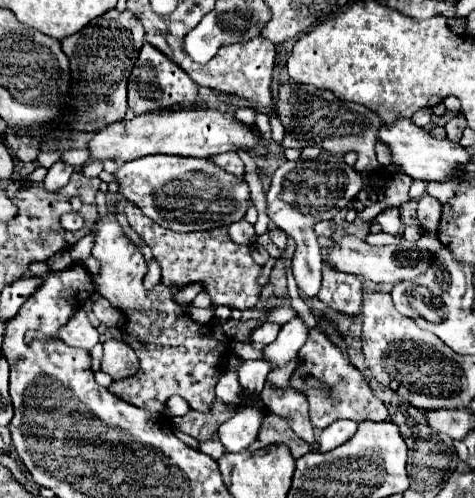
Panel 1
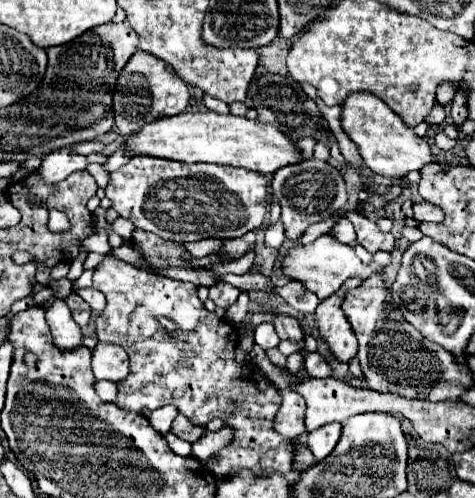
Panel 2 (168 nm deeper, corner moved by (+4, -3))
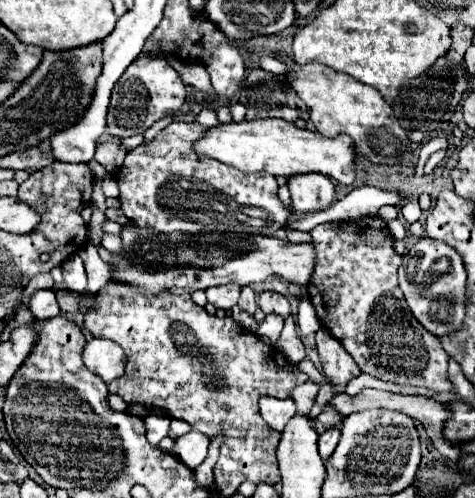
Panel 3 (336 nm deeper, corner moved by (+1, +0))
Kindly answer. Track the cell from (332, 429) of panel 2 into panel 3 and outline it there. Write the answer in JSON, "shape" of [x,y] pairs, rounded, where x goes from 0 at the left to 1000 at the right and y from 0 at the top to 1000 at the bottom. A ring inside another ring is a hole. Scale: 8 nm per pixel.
{"shape":[[[691,859],[674,871],[669,880],[669,904],[674,904],[674,916],[682,924],[691,924],[691,916],[699,912],[699,904],[707,900],[712,892],[712,880],[716,880],[716,863],[712,859]]]}

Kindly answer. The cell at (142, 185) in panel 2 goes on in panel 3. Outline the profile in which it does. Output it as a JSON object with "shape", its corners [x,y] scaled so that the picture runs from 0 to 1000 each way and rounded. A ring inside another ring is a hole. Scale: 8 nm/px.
{"shape":[[[366,245],[337,261],[312,289],[295,289],[274,301],[261,329],[244,345],[253,373],[257,426],[295,458],[320,458],[337,470],[387,466],[387,470],[438,470],[438,466],[509,466],[509,470],[556,470],[573,474],[589,454],[602,450],[611,422],[594,418],[585,402],[585,369],[573,349],[514,349],[488,333],[476,333],[438,313],[417,313],[404,301],[404,285],[417,269],[429,269],[434,253],[417,245]]]}

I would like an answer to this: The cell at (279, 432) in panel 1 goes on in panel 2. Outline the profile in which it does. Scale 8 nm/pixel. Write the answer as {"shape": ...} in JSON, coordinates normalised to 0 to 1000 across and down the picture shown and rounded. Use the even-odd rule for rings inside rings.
{"shape":[[[221,512],[217,528],[200,540],[196,576],[208,580],[225,612],[200,637],[200,669],[208,685],[234,685],[255,693],[276,729],[272,753],[246,769],[251,793],[242,813],[267,825],[301,825],[301,821],[331,821],[343,813],[368,813],[377,829],[385,829],[406,853],[436,853],[444,841],[469,841],[474,857],[491,861],[491,886],[465,902],[453,918],[453,934],[444,950],[457,962],[491,958],[503,942],[524,942],[533,954],[575,954],[592,950],[604,966],[621,962],[617,950],[617,894],[608,882],[592,878],[575,865],[575,833],[592,813],[587,781],[558,757],[558,749],[537,733],[503,733],[495,725],[495,697],[499,697],[499,661],[495,653],[482,657],[474,641],[461,641],[453,629],[440,629],[423,600],[415,596],[415,576],[402,568],[360,564],[322,548],[305,548],[284,540],[280,532]]]}

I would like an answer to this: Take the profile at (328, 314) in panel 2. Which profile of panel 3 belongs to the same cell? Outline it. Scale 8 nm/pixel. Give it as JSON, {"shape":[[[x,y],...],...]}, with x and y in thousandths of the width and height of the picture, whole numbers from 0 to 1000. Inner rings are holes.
{"shape":[[[686,659],[665,667],[665,703],[682,735],[682,755],[707,771],[707,787],[724,787],[728,767],[758,751],[754,731]]]}

